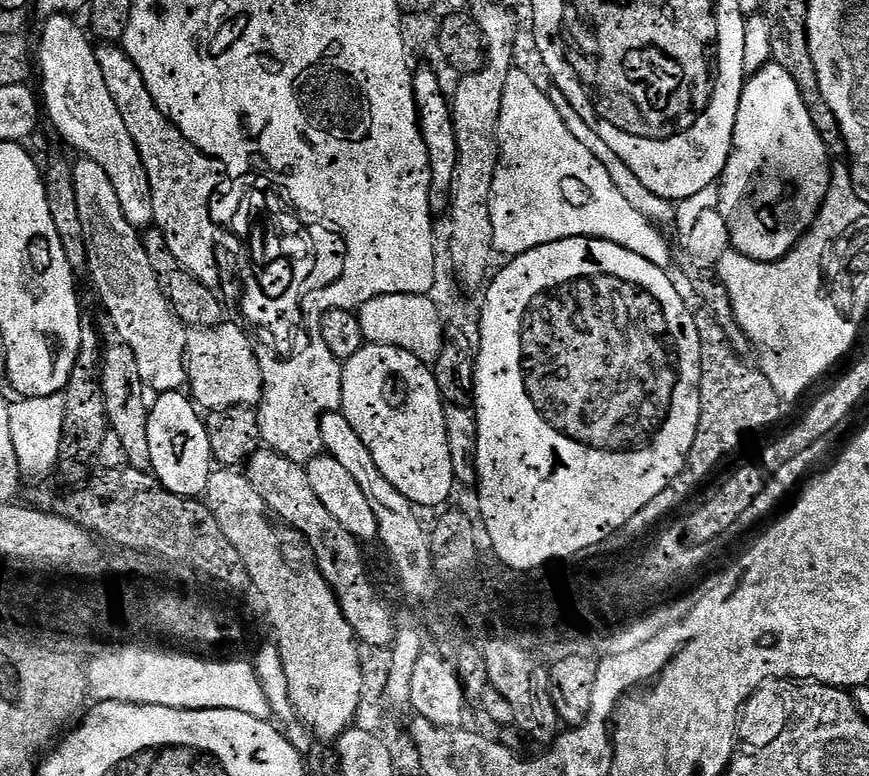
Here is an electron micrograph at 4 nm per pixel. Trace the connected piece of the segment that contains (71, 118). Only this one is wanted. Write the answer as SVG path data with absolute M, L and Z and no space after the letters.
M61 14L44 22L44 33L40 36L40 68L38 64L38 76L40 72L44 79L43 111L70 147L77 148L81 157L98 162L98 166L110 174L128 221L134 225L139 225L140 220L151 221L152 191L150 182L144 177L138 146L134 146L134 138L130 138L130 130L126 130L126 122L122 122L122 114L118 114L118 106L114 106L114 98L110 98L110 90L106 90L106 78L102 78L89 33L84 33L72 20L75 19L71 15Z

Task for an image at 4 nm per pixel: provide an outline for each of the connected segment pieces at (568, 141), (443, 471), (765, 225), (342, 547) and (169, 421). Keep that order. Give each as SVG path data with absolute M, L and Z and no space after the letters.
M520 66L508 71L506 90L502 90L502 110L498 122L500 139L500 165L494 174L492 196L488 199L490 216L494 226L494 248L497 253L505 252L505 257L520 256L543 244L555 240L565 240L575 236L592 236L595 240L609 240L642 258L654 262L654 266L671 269L672 252L664 241L659 227L647 220L622 194L610 178L606 166L570 134L564 119L552 104L547 91L539 88Z
M365 343L364 348L354 354L354 358L343 361L342 367L340 408L350 426L358 430L358 438L366 442L366 450L370 450L386 482L394 485L417 509L436 508L446 503L452 496L452 488L457 487L457 482L444 417L446 401L438 390L435 371L406 350L369 343Z
M774 62L766 64L768 65L761 72L756 72L753 76L751 73L747 77L744 89L742 90L742 98L738 106L738 118L734 122L732 152L729 154L728 161L724 167L724 175L718 181L718 189L720 188L718 210L728 227L731 247L735 251L746 254L752 260L769 261L780 260L786 256L789 250L795 247L796 243L800 241L801 236L811 228L813 220L820 213L820 206L824 202L824 196L828 193L828 185L830 183L830 153L828 147L822 142L822 138L810 118L810 110L806 110L806 102L798 90L797 84L794 83L794 78L790 78L790 74L786 74L786 70L782 70L782 66L778 66Z
M271 450L255 452L246 468L248 481L254 490L263 498L265 505L273 517L281 516L283 523L299 534L310 549L315 567L319 568L324 580L336 594L346 622L352 627L357 641L361 644L387 648L393 643L396 626L393 620L393 609L376 593L372 580L368 577L368 568L364 565L364 556L360 553L361 541L355 540L322 506L318 496L310 486L310 478L305 469L279 456Z
M183 391L162 392L155 399L148 410L152 472L160 485L174 494L203 497L208 491L208 478L214 471L205 417Z

